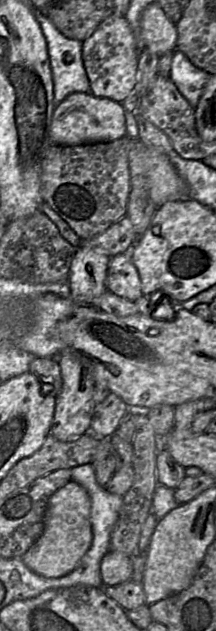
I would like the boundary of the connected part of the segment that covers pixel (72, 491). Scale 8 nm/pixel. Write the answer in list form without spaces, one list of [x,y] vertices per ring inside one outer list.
[[[70,480],[50,497],[42,534],[21,559],[35,573],[46,578],[58,578],[77,567],[88,551],[92,539],[90,497],[85,488]]]

